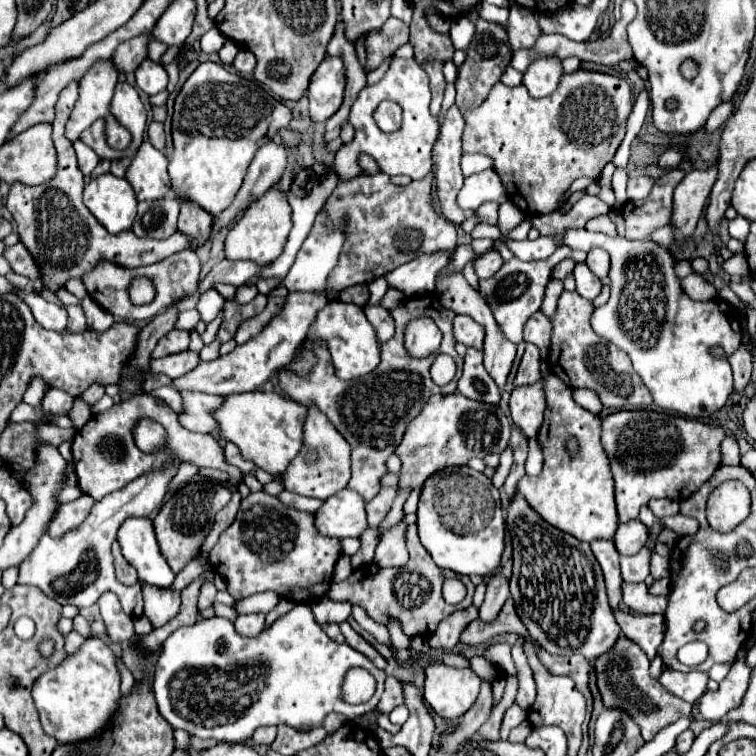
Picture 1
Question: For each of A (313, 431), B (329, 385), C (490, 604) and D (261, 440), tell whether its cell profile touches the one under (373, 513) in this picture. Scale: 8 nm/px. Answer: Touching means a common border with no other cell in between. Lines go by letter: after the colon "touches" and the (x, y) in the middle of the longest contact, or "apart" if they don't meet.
A: apart
B: touches (374, 496)
C: apart
D: apart

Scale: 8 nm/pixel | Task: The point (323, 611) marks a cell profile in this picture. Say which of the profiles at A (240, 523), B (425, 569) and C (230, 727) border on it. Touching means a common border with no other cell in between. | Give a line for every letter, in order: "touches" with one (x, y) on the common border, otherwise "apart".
A: touches (317, 600)
B: touches (339, 600)
C: touches (314, 616)

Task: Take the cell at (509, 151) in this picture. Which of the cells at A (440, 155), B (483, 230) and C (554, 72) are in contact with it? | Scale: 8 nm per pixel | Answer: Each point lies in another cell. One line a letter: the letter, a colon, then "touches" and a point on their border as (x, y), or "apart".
A: touches (461, 133)
B: apart
C: touches (544, 95)

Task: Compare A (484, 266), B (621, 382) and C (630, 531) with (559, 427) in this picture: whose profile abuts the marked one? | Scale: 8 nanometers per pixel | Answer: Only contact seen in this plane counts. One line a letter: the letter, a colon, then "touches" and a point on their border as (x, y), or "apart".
A: apart
B: touches (562, 380)
C: touches (614, 531)

